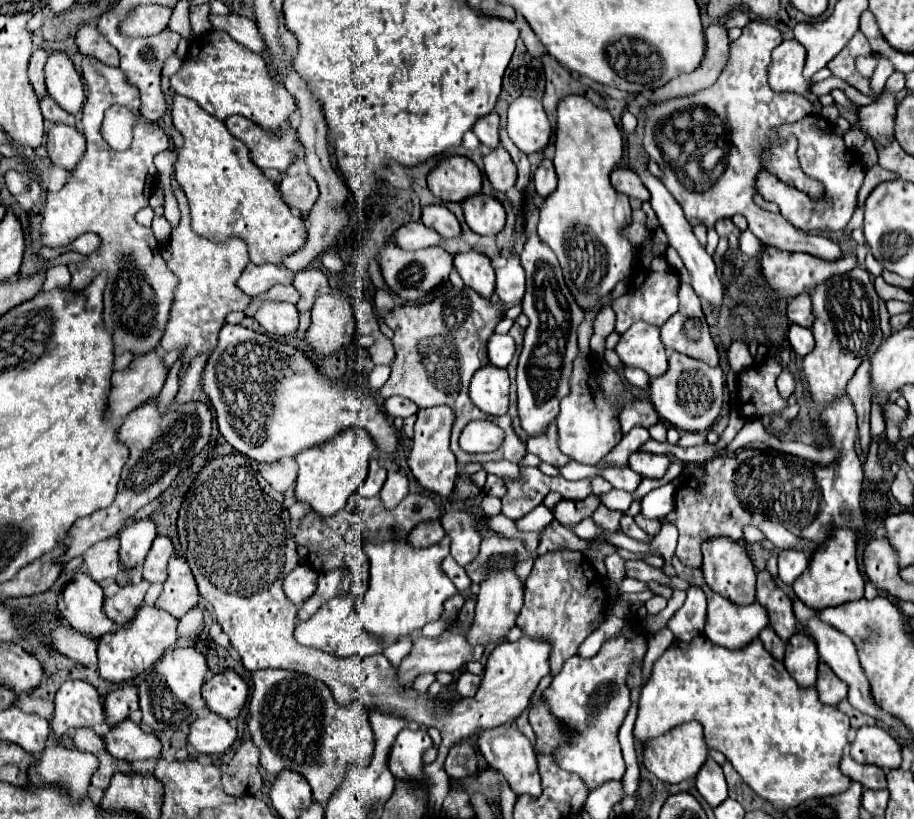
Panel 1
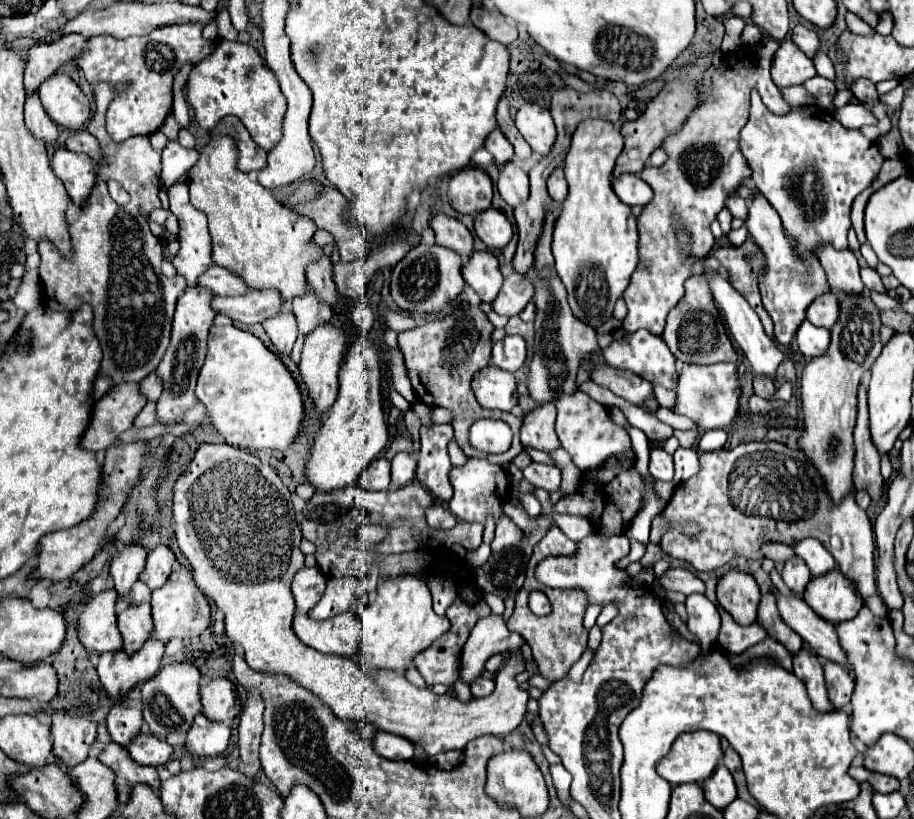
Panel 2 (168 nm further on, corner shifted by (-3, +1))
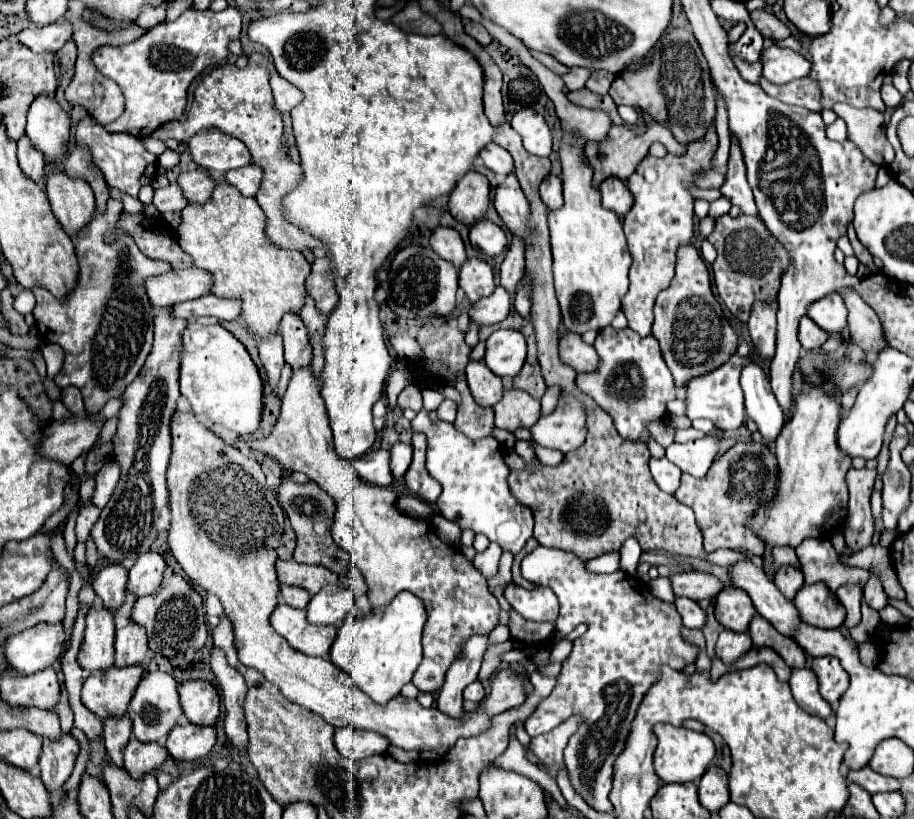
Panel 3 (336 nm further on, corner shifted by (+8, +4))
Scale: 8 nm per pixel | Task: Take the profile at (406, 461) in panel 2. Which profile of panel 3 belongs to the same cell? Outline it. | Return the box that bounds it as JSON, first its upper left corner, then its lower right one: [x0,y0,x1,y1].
[390,443,412,479]

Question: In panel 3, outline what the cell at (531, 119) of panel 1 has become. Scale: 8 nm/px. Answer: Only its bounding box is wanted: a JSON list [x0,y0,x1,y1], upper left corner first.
[512,109,552,157]

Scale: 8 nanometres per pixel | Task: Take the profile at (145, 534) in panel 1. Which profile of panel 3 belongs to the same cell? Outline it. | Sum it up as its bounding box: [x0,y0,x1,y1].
[92,565,128,611]

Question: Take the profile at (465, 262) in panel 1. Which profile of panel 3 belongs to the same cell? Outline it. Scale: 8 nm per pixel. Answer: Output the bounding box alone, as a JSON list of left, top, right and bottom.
[460,259,496,303]

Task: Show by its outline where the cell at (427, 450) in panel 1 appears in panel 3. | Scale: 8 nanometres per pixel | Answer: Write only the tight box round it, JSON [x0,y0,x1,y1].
[404,433,442,503]

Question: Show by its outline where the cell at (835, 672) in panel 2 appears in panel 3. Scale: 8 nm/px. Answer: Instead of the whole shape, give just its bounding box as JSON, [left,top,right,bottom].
[812,657,848,705]

